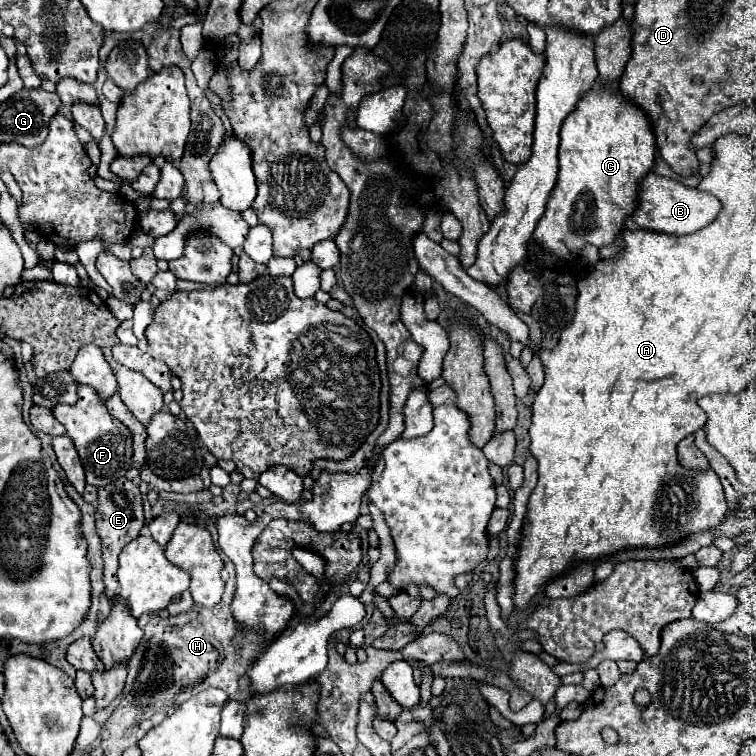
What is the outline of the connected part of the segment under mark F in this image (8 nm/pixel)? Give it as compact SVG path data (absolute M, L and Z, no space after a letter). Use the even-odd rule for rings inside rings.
M78 385L78 403L58 405L52 411L56 419L66 427L68 437L76 445L82 467L86 471L86 483L94 487L104 487L124 477L124 473L132 467L132 433L108 413L106 405L98 399L94 389L86 385Z

